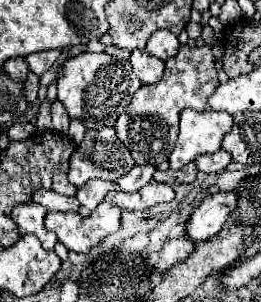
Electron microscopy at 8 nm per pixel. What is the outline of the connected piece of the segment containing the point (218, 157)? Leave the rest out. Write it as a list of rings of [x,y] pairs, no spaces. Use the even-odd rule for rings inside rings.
[[[220,149],[218,153],[212,153],[212,155],[200,155],[194,163],[196,163],[198,171],[202,171],[202,173],[220,173],[228,167],[230,161],[232,161],[230,153]]]

